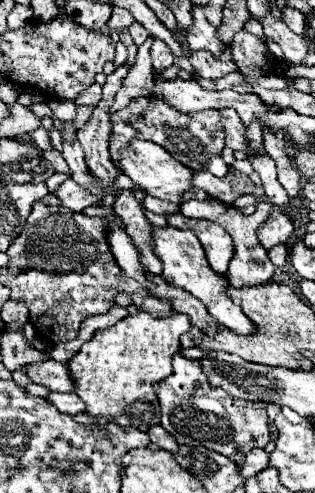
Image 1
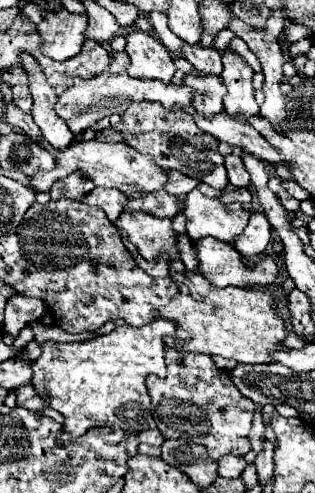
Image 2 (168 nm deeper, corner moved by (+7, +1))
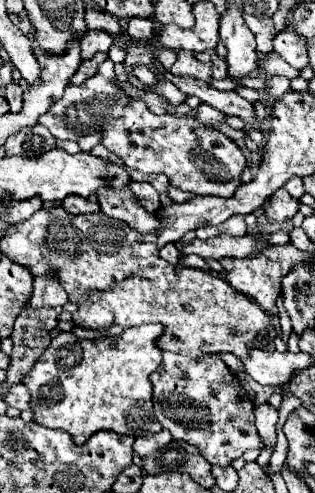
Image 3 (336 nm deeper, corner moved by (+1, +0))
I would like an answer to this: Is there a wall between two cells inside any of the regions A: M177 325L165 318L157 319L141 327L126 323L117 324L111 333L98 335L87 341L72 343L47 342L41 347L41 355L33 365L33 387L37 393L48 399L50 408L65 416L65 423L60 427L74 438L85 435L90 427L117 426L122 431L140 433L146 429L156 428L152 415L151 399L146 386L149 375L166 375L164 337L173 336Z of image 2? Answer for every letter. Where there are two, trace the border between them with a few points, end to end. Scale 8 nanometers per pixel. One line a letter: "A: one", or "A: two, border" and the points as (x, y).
A: one

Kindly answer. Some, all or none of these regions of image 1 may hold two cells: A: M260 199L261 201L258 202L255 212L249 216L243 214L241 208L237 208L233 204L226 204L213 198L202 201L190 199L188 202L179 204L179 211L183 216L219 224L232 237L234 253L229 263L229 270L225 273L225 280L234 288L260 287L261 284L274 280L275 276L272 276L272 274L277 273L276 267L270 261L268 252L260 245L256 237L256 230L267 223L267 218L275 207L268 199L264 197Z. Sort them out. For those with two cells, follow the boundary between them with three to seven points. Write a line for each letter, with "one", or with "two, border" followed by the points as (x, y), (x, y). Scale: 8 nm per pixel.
A: one

